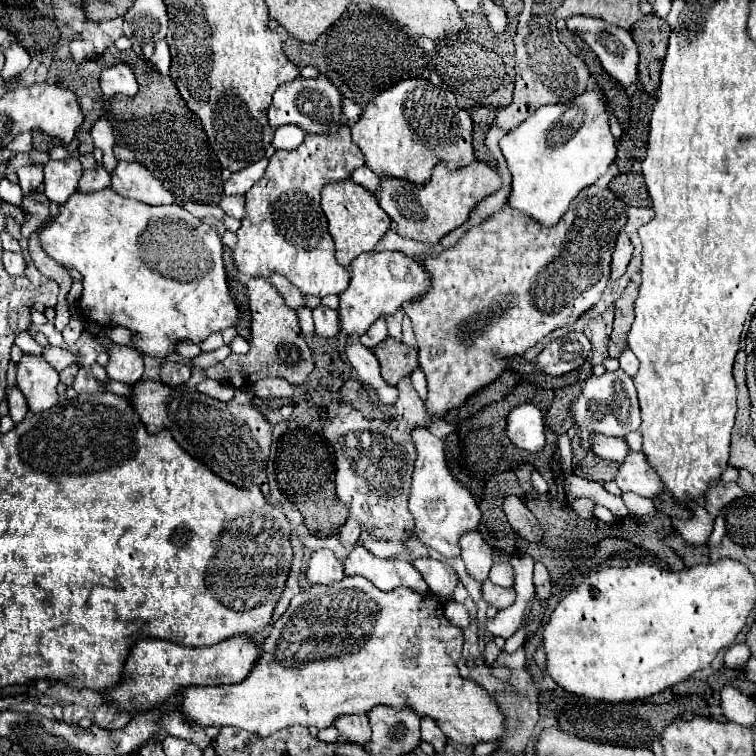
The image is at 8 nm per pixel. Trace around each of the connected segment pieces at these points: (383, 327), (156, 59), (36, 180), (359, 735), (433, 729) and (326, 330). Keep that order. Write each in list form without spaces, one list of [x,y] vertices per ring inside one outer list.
[[[379,318],[375,324],[369,326],[369,330],[359,338],[359,342],[365,348],[375,348],[385,338],[387,338],[387,322],[385,322],[385,318]]]
[[[161,40],[161,42],[155,44],[155,54],[151,56],[151,60],[153,60],[153,66],[157,68],[159,80],[171,80],[171,78],[167,76],[167,74],[169,74],[169,68],[171,68],[171,52],[169,52],[169,46],[167,46],[165,40]]]
[[[31,164],[31,166],[21,166],[17,170],[19,176],[19,186],[23,190],[23,196],[31,196],[37,192],[39,184],[43,182],[43,166]]]
[[[355,714],[349,718],[337,718],[335,728],[353,744],[367,744],[371,740],[371,726],[367,714]]]
[[[421,718],[421,740],[429,742],[437,752],[441,752],[447,738],[441,734],[439,726],[431,718]]]
[[[319,306],[313,310],[313,320],[315,320],[315,332],[323,338],[333,338],[341,332],[337,310]]]

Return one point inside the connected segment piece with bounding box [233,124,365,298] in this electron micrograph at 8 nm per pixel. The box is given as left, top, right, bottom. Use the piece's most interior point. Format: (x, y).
(284, 230)

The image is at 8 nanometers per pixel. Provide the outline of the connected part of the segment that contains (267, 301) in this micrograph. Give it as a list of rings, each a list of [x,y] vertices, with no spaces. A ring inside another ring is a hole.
[[[251,278],[247,282],[249,288],[249,306],[251,306],[251,352],[247,356],[229,356],[221,364],[207,370],[209,378],[219,382],[227,382],[235,388],[247,388],[261,378],[279,376],[289,380],[291,384],[303,384],[313,370],[313,356],[309,346],[305,344],[303,332],[299,328],[299,320],[295,310],[291,310],[283,296],[273,290],[269,278]]]

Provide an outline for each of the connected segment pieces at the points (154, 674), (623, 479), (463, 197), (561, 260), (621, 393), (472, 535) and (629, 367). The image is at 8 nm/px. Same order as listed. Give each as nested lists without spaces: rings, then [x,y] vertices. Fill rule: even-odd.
[[[235,634],[219,644],[203,648],[187,648],[169,640],[143,638],[131,648],[125,664],[125,680],[105,690],[105,700],[117,702],[117,706],[161,706],[167,698],[175,696],[183,686],[219,686],[243,682],[257,664],[261,646],[249,634]]]
[[[629,452],[629,458],[619,466],[615,482],[623,492],[635,492],[647,498],[655,498],[665,490],[661,478],[639,452]]]
[[[443,162],[433,170],[431,182],[415,188],[409,182],[401,182],[397,178],[381,180],[381,208],[387,212],[391,220],[395,220],[395,230],[399,236],[419,240],[427,246],[437,244],[445,234],[459,228],[469,220],[469,214],[481,202],[481,198],[491,196],[503,184],[501,176],[491,170],[487,164],[473,162],[467,168],[451,172]]]
[[[587,186],[585,190],[581,190],[581,194],[577,194],[577,198],[573,198],[569,210],[565,212],[565,216],[555,224],[555,226],[541,226],[535,218],[531,218],[529,214],[515,210],[511,206],[505,206],[499,214],[495,214],[493,218],[485,220],[481,226],[471,228],[453,248],[447,248],[445,252],[441,252],[439,256],[427,256],[425,260],[419,260],[425,270],[431,274],[431,290],[417,302],[409,302],[403,306],[405,314],[411,318],[413,322],[413,330],[415,330],[415,338],[419,344],[419,366],[425,372],[427,378],[427,400],[425,400],[425,412],[429,416],[445,416],[449,410],[453,408],[461,408],[475,392],[479,392],[481,388],[485,388],[487,384],[491,384],[495,378],[499,378],[505,370],[507,370],[507,360],[511,356],[523,356],[529,348],[535,346],[535,340],[541,340],[543,336],[547,336],[549,332],[563,328],[563,326],[571,326],[573,322],[577,322],[585,312],[589,312],[591,308],[595,308],[595,304],[601,300],[601,296],[597,298],[597,292],[605,292],[607,282],[609,282],[609,266],[611,266],[611,254],[615,248],[615,240],[617,234],[625,228],[627,224],[627,212],[625,212],[625,204],[609,190],[609,188],[599,188],[599,186]]]
[[[605,372],[603,376],[591,376],[583,384],[583,392],[579,394],[577,406],[569,410],[571,420],[577,426],[577,434],[581,440],[581,446],[591,452],[591,434],[603,434],[603,436],[627,436],[629,432],[635,432],[641,424],[639,416],[639,400],[633,386],[633,380],[623,372]]]
[[[477,530],[465,532],[459,538],[459,546],[461,546],[461,558],[467,566],[467,572],[473,578],[485,582],[493,566],[493,550],[487,546],[487,542],[481,538]]]
[[[627,348],[627,350],[623,350],[623,354],[619,356],[619,364],[621,364],[621,368],[633,378],[635,376],[635,372],[639,370],[639,360],[637,360],[637,356]]]

